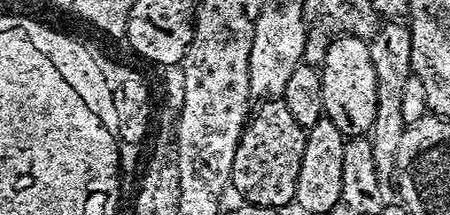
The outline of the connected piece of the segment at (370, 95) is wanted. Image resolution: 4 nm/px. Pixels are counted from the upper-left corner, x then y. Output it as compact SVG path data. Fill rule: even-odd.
M341 35L329 43L332 44L324 51L324 64L318 67L323 118L330 120L345 137L367 136L376 112L376 78L368 43L358 35Z

